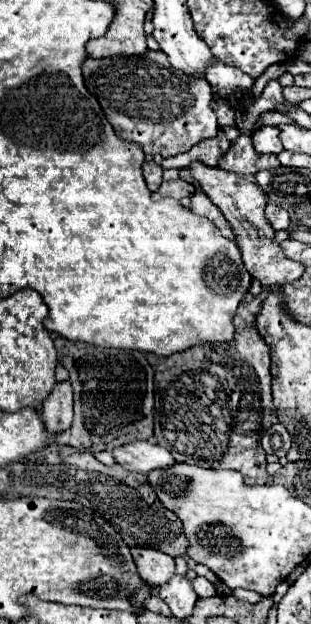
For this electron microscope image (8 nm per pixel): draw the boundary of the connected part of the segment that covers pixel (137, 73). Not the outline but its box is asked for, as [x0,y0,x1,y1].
[81,49,219,157]

